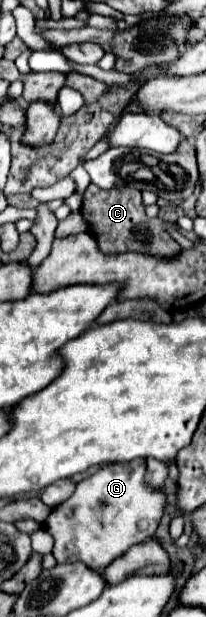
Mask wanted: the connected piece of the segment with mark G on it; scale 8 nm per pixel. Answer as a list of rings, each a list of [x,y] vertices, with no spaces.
[[[145,461],[111,463],[83,479],[75,493],[51,511],[45,521],[45,529],[55,539],[53,557],[57,563],[83,561],[91,569],[105,569],[129,547],[155,535],[167,507],[167,497],[163,487],[151,487],[145,481],[145,473]]]

